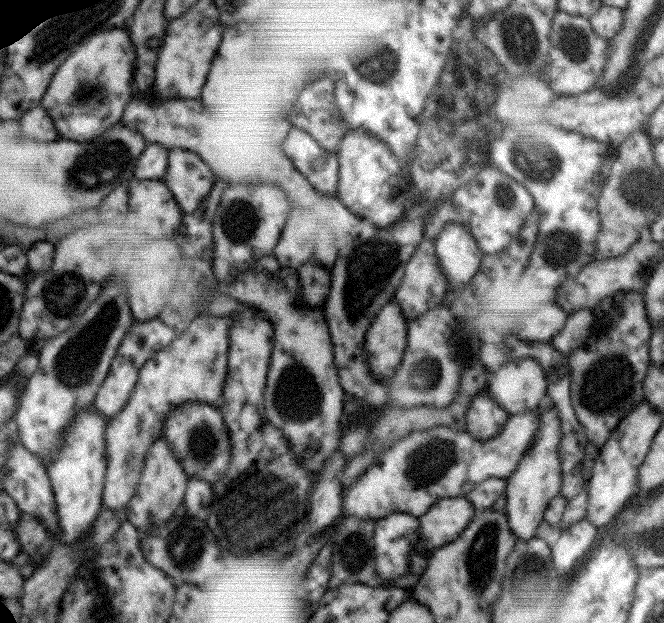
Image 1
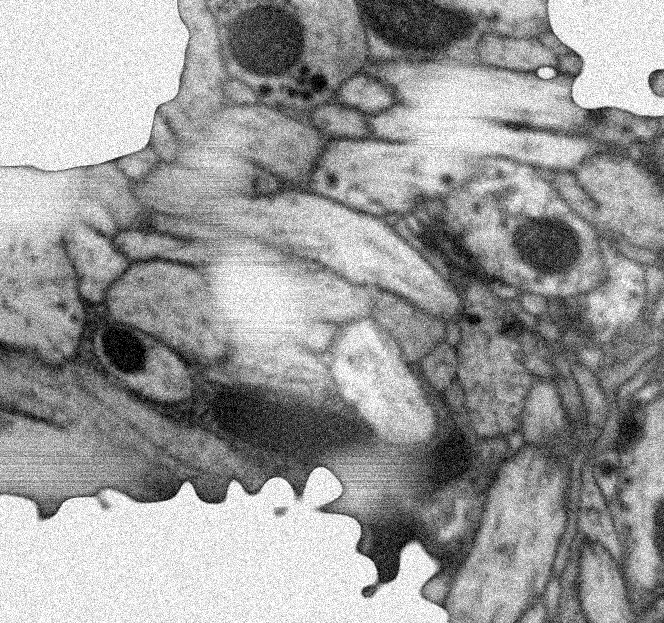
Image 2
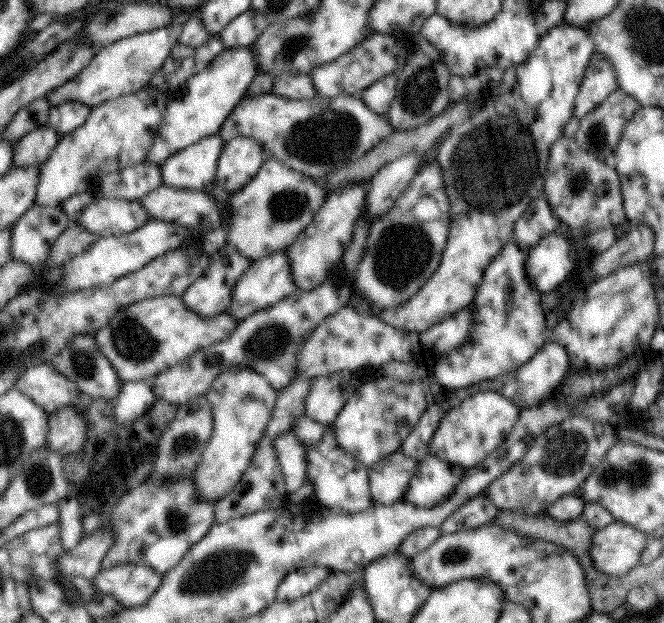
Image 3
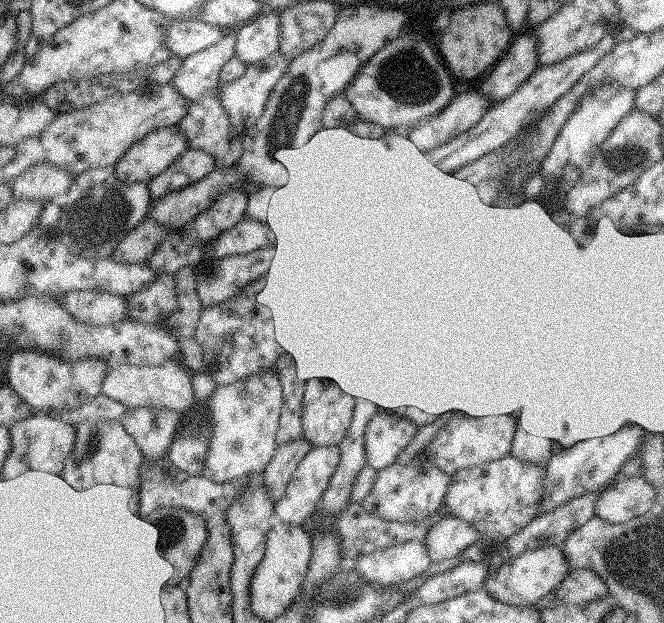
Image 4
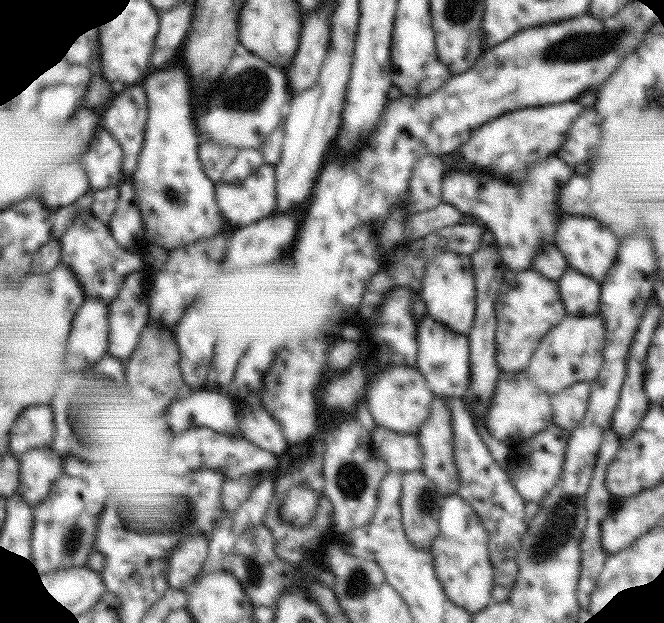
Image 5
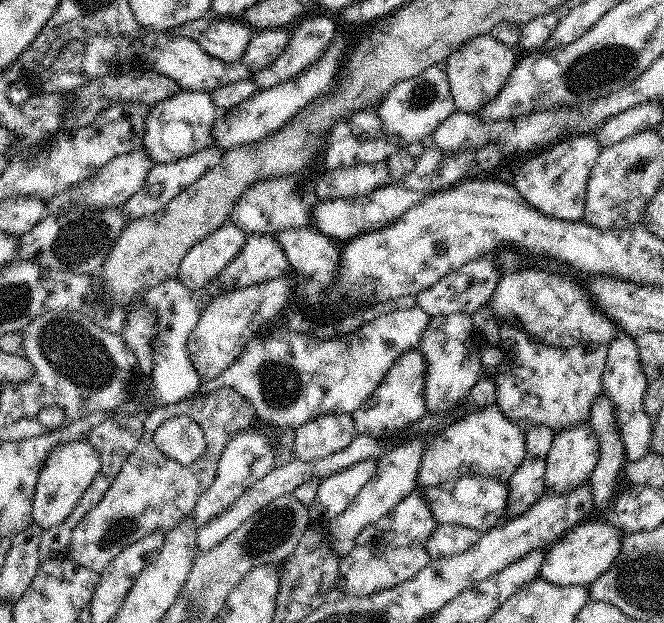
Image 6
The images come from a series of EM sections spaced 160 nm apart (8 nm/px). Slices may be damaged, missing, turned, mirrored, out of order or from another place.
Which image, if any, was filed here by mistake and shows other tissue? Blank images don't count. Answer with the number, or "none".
2

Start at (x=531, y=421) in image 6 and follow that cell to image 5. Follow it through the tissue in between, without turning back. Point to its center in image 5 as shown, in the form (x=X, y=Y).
(x=521, y=219)

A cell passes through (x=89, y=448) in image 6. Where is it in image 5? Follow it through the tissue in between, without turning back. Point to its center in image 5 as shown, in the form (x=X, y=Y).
(x=220, y=602)

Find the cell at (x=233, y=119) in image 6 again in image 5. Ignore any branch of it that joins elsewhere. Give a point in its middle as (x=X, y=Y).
(x=177, y=196)

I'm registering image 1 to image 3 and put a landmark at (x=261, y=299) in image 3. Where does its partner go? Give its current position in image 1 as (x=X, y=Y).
(x=401, y=289)

